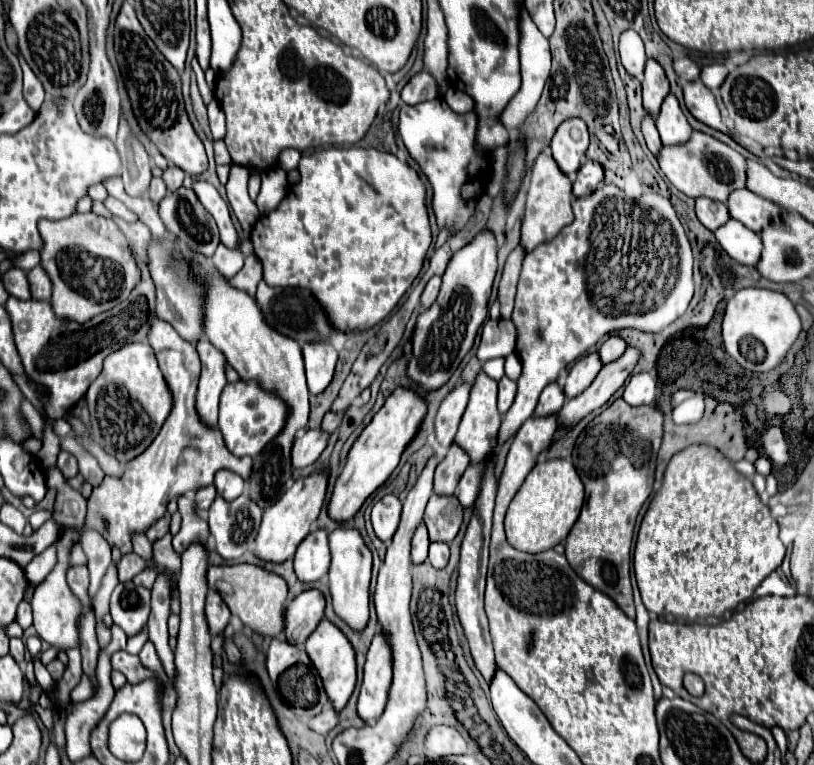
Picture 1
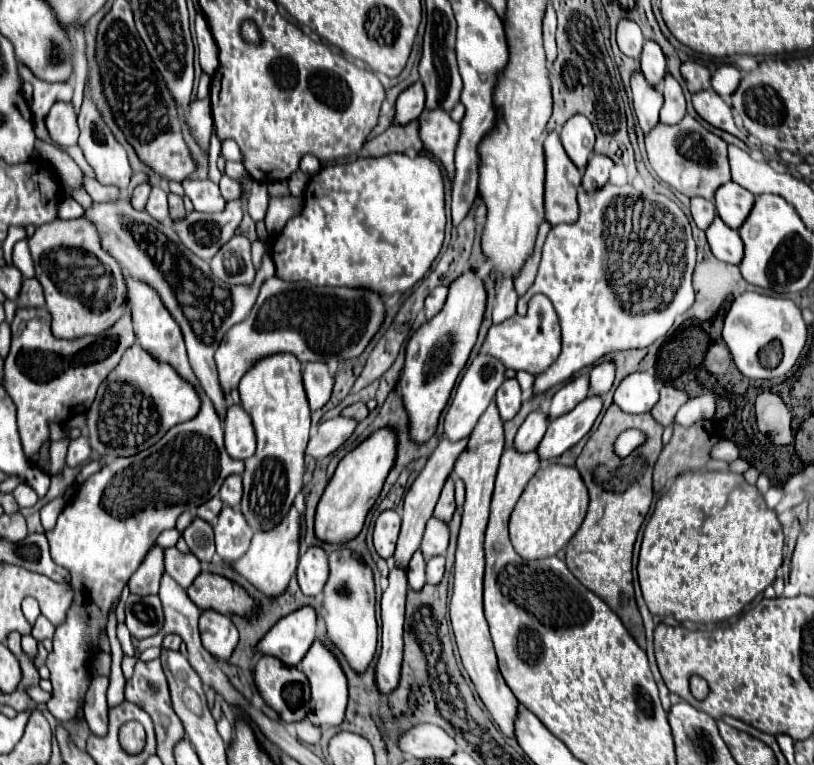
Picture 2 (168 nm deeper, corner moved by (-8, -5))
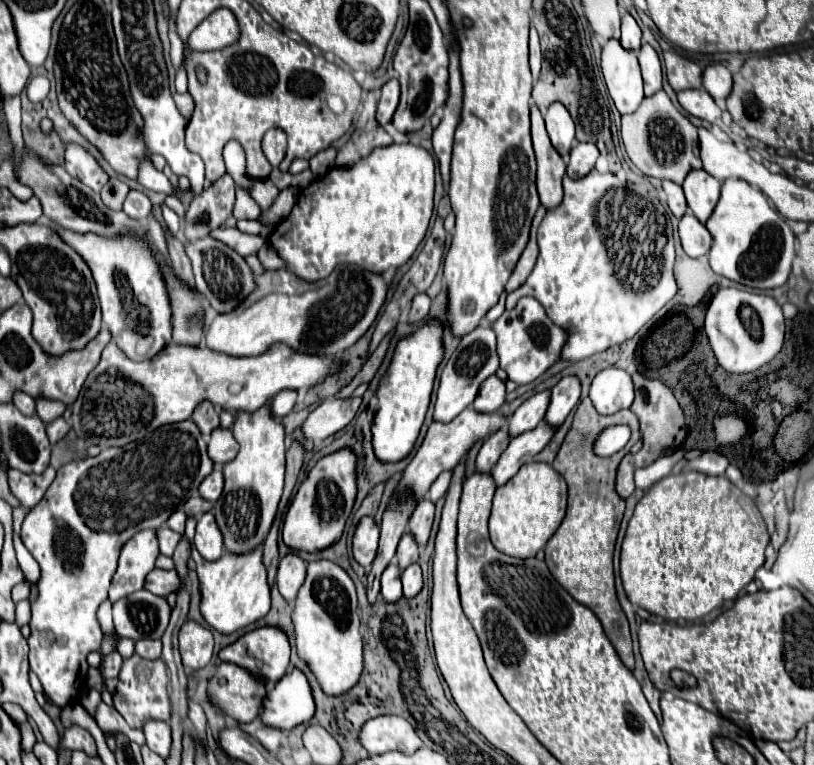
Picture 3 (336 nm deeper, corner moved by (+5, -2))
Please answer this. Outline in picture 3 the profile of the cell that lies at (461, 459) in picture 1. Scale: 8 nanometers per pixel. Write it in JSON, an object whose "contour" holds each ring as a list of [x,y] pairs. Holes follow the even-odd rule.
{"contour":[[[423,498],[423,500],[419,500],[417,508],[413,510],[413,514],[409,518],[409,532],[413,534],[413,538],[417,538],[417,546],[421,546],[419,542],[429,540],[429,532],[431,532],[431,524],[433,524],[433,512],[435,512],[433,502]]]}

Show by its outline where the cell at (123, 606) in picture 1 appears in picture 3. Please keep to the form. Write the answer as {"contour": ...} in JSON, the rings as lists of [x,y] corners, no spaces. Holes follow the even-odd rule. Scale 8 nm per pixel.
{"contour":[[[147,590],[129,594],[127,598],[113,604],[115,632],[121,638],[159,640],[169,624],[171,606],[167,598],[155,596]]]}

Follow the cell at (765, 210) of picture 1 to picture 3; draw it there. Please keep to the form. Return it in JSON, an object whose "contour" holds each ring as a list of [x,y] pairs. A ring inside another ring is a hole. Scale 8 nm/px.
{"contour":[[[693,170],[685,176],[683,194],[687,206],[701,224],[707,222],[707,218],[711,216],[713,206],[719,200],[719,192],[721,192],[721,182],[711,174],[705,174],[705,170]]]}

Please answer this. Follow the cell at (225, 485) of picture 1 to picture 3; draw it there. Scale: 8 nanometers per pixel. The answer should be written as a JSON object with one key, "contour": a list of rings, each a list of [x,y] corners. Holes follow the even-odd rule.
{"contour":[[[215,468],[199,486],[199,494],[205,498],[205,500],[211,500],[215,502],[223,492],[223,472],[219,468]]]}

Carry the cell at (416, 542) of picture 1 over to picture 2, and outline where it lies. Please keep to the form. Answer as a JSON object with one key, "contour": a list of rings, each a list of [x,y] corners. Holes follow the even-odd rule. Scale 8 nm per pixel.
{"contour":[[[418,549],[412,559],[410,559],[410,567],[408,567],[408,585],[410,589],[422,589],[422,585],[426,583],[426,561],[422,557],[422,551]]]}

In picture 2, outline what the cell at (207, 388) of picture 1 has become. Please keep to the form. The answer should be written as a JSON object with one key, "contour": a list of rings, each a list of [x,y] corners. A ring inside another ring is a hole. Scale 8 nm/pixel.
{"contour":[[[270,277],[264,281],[258,301],[242,323],[234,325],[226,337],[222,339],[218,351],[216,351],[216,367],[218,367],[218,381],[222,385],[222,391],[226,397],[230,397],[232,385],[238,385],[242,375],[250,369],[252,361],[258,361],[260,357],[272,355],[272,353],[294,353],[302,363],[308,361],[340,361],[340,359],[352,359],[358,357],[368,341],[378,331],[380,323],[384,319],[384,299],[372,291],[364,289],[342,289],[342,287],[314,287],[306,281],[288,283],[278,277]]]}

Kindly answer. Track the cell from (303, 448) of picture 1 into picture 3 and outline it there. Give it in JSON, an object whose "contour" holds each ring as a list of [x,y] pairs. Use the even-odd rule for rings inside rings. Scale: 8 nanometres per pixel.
{"contour":[[[327,398],[323,400],[303,422],[303,432],[309,440],[325,440],[327,436],[339,432],[345,428],[357,408],[361,404],[361,398]]]}

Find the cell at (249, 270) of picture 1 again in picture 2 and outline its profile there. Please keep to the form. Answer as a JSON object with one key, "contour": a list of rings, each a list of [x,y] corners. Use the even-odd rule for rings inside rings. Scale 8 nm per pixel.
{"contour":[[[120,199],[116,203],[94,203],[94,207],[86,211],[86,217],[94,221],[100,229],[102,247],[122,263],[128,275],[146,281],[162,297],[162,303],[166,305],[166,309],[170,309],[170,315],[174,317],[174,321],[178,321],[182,329],[188,359],[202,389],[212,399],[218,415],[224,417],[228,401],[224,399],[218,383],[214,351],[218,349],[226,331],[250,315],[250,309],[258,299],[258,287],[262,287],[262,281],[276,273],[272,257],[262,257],[254,283],[220,285],[220,281],[210,273],[210,265],[198,255],[194,255],[190,249],[186,249],[186,245],[182,245],[182,241],[170,229],[168,223],[154,221],[154,217],[150,217],[146,211],[136,211],[128,199]]]}

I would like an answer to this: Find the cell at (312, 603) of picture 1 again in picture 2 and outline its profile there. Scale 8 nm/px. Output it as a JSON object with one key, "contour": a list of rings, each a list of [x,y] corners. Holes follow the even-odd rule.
{"contour":[[[302,607],[282,617],[258,643],[258,651],[274,655],[288,667],[298,665],[316,639],[316,611]]]}

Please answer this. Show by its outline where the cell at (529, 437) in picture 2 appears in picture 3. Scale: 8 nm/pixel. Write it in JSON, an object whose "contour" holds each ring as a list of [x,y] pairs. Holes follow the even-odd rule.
{"contour":[[[497,430],[495,434],[491,434],[485,440],[485,444],[481,446],[481,450],[479,450],[477,458],[475,458],[475,472],[487,474],[495,466],[497,458],[501,456],[501,452],[505,450],[507,444],[509,444],[509,436],[507,436],[505,430]]]}

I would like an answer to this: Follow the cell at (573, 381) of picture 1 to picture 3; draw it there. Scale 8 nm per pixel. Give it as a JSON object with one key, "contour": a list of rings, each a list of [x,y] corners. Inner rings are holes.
{"contour":[[[549,390],[547,392],[539,392],[535,396],[531,396],[529,400],[525,400],[517,410],[515,414],[511,416],[509,420],[509,426],[507,426],[507,434],[509,438],[515,438],[527,430],[533,430],[537,428],[537,424],[543,420],[545,416],[545,408],[549,404]]]}

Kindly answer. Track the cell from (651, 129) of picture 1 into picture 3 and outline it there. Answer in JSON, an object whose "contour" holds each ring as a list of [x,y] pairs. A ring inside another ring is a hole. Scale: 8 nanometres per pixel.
{"contour":[[[611,38],[601,50],[601,72],[607,92],[621,114],[631,114],[643,100],[643,78],[635,50],[625,50]]]}

